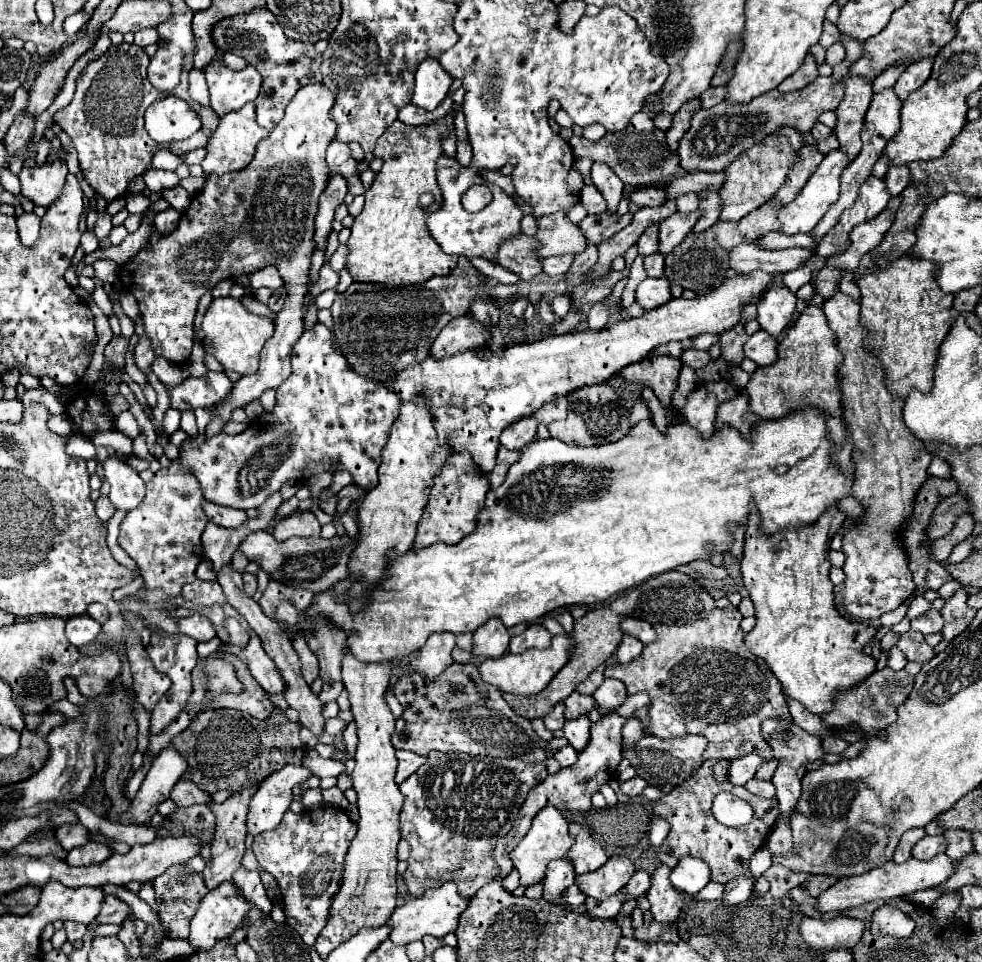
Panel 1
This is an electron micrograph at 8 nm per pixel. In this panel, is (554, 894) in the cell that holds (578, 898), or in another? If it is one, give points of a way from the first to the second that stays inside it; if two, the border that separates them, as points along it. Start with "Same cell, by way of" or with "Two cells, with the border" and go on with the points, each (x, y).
Two cells, with the border (575, 884), (564, 893), (566, 901), (572, 907), (579, 907), (580, 905), (585, 903)

